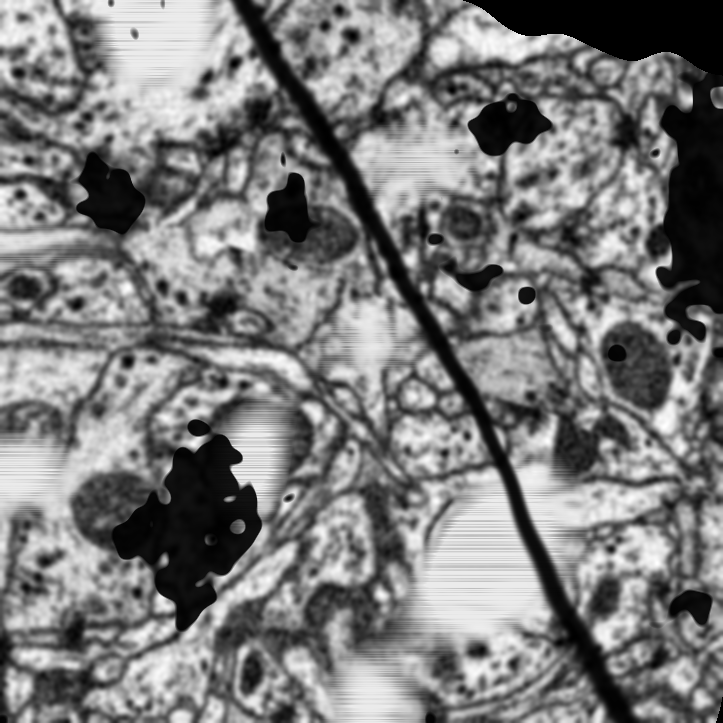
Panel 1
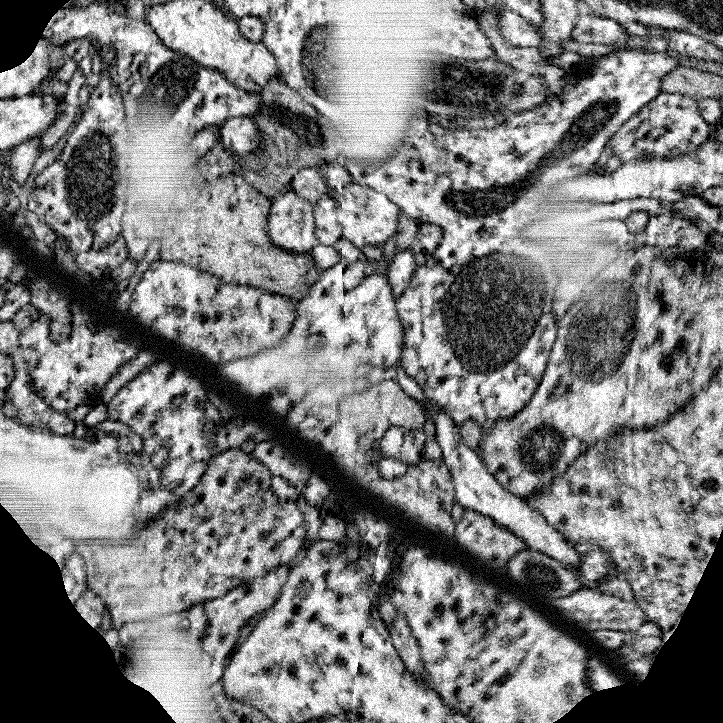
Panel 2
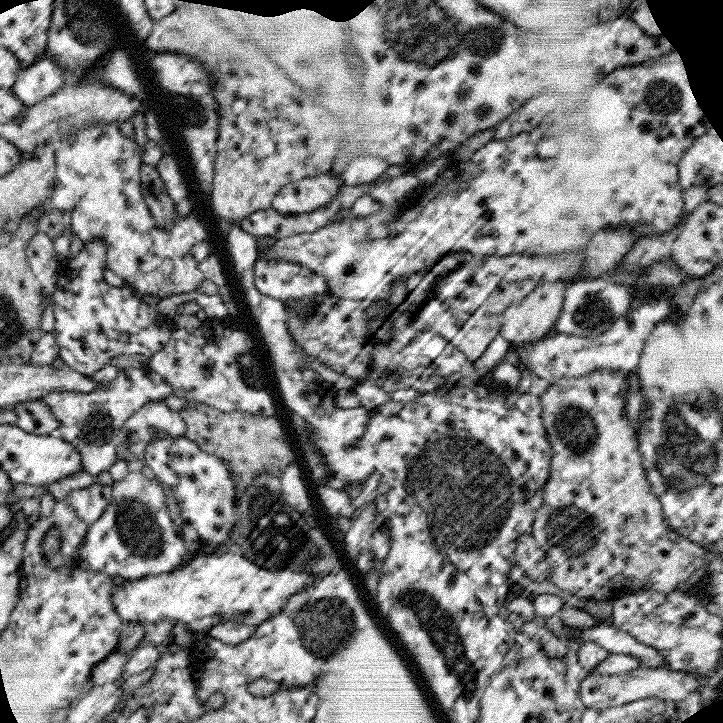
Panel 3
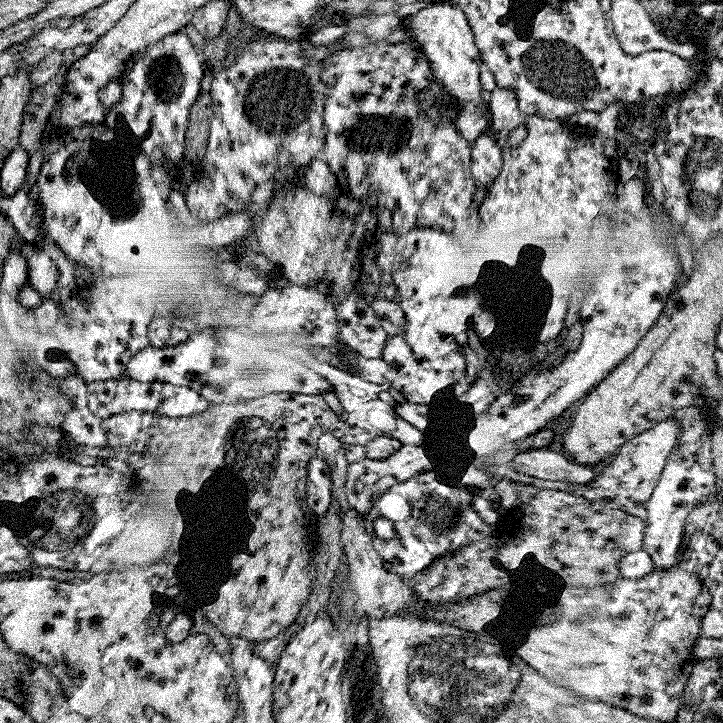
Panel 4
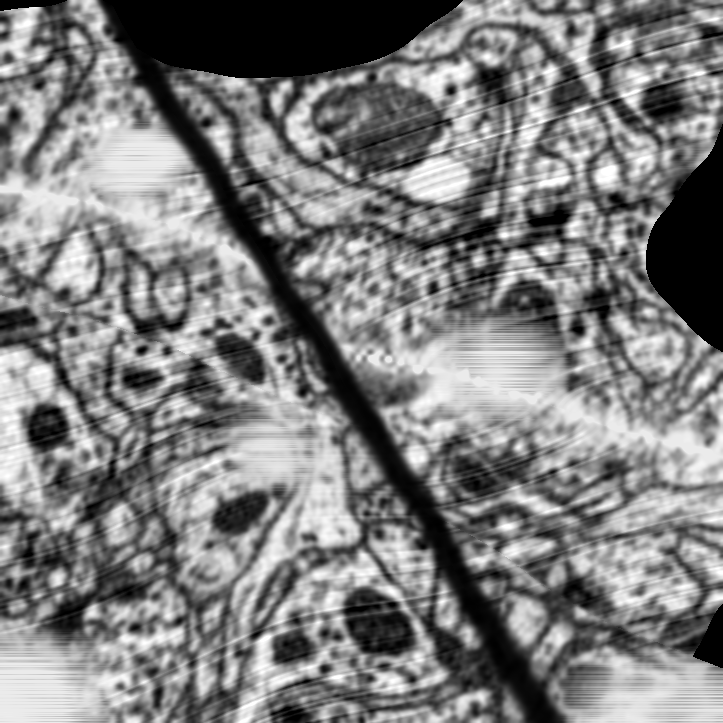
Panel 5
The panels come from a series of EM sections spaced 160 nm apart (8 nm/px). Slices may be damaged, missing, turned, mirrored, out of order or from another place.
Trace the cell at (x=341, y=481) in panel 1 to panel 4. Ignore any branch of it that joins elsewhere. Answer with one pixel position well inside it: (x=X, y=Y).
(x=625, y=485)

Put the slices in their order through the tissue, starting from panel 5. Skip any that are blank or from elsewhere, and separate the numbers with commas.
5, 3, 2, 1, 4

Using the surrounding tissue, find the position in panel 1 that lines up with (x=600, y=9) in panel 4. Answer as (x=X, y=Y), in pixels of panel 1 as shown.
(x=651, y=652)

